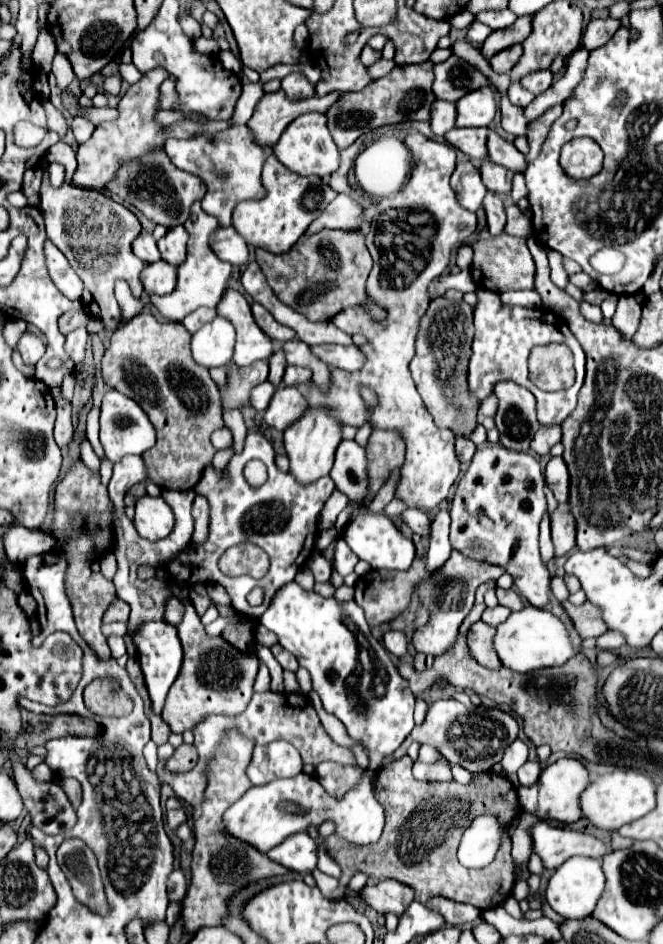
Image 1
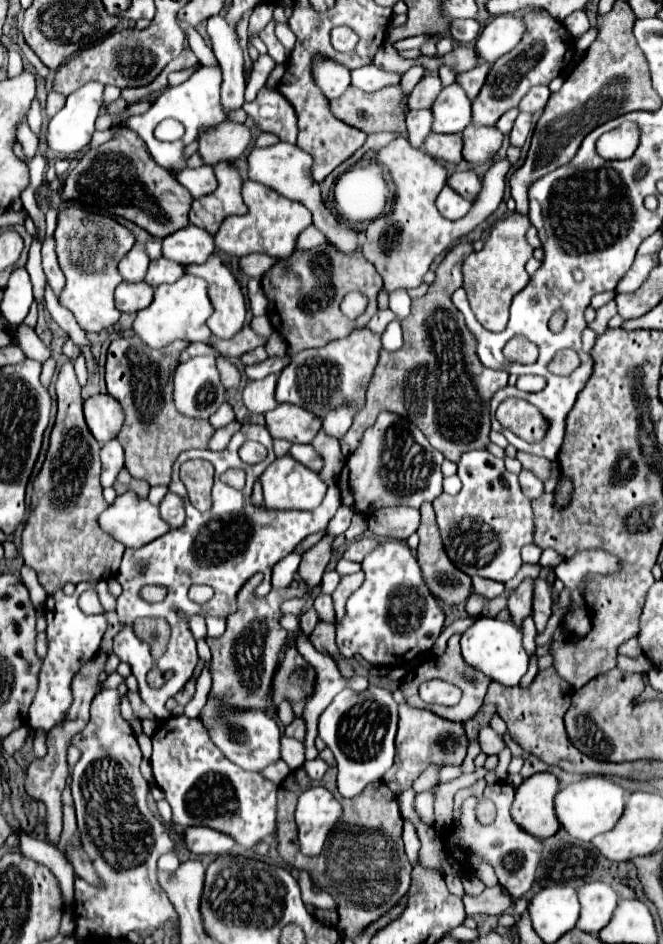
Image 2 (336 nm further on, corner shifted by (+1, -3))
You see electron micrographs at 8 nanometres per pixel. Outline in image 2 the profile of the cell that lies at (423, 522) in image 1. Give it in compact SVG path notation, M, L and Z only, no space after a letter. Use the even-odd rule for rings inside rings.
M406 506L380 508L370 516L368 522L370 522L370 532L376 536L406 540L420 526L420 510Z

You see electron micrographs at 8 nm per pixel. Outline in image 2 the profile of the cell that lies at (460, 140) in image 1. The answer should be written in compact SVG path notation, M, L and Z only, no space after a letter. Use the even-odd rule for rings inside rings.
M430 132L430 136L424 142L424 150L434 156L436 160L442 160L446 164L458 164L462 160L462 134L436 134Z

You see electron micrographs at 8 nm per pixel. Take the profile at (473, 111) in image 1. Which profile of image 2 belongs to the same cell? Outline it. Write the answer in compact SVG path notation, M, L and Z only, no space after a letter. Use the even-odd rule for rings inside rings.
M460 84L446 86L440 96L436 98L434 106L434 132L442 134L452 134L452 132L462 132L470 122L472 122L472 102L462 92Z

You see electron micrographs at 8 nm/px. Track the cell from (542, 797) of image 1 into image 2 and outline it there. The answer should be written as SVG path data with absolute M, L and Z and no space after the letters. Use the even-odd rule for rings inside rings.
M538 772L526 778L516 788L512 804L514 822L540 840L554 836L562 828L554 812L554 796L558 790L558 778L552 772Z

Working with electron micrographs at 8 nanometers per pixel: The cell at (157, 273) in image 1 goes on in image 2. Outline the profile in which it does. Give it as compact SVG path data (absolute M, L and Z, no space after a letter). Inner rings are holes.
M122 282L116 288L116 308L120 312L138 312L144 310L154 298L154 288L146 282L138 284L128 284Z

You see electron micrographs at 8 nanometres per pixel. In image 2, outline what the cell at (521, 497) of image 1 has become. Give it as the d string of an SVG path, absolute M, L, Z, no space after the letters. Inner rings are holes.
M486 450L462 454L458 462L462 490L456 496L438 496L432 506L446 554L468 576L508 582L522 568L520 550L534 542L534 510L524 496L518 474L508 472L502 458Z

